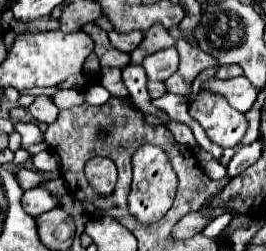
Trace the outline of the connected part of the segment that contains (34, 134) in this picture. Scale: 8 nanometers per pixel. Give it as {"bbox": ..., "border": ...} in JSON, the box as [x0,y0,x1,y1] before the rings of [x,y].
{"bbox":[16,122,42,146],"border":[[[18,122],[16,124],[16,132],[22,136],[22,146],[30,146],[34,142],[42,142],[42,132],[36,124],[26,124],[26,122]]]}

